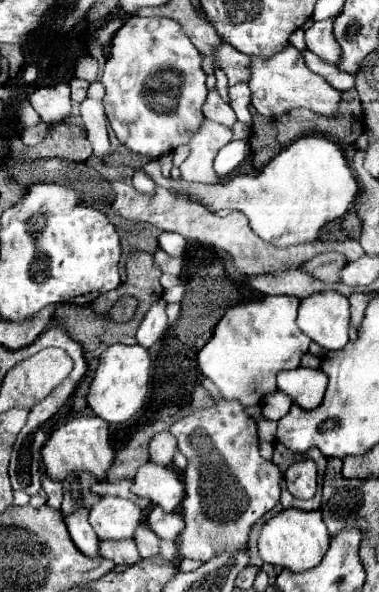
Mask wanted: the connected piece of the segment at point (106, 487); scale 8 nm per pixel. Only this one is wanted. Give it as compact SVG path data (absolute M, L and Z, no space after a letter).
M120 480L120 482L96 482L92 486L92 492L100 494L100 496L120 496L120 498L128 498L132 500L134 504L138 504L140 508L146 508L150 502L146 498L138 498L136 494L130 492L130 486L132 482L130 480Z

